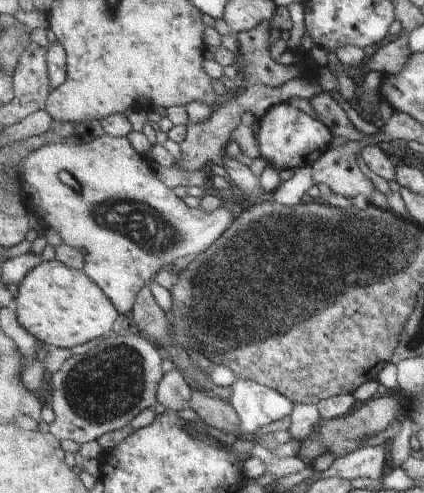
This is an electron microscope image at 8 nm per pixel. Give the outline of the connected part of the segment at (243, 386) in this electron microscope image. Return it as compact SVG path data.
M234 379L232 384L232 397L229 399L229 404L232 404L233 409L236 410L241 422L241 430L237 435L238 438L252 442L251 435L256 434L259 426L266 423L268 420L276 420L284 418L284 416L291 416L293 414L294 403L292 403L286 396L280 394L272 388L265 385L253 382L252 380Z

